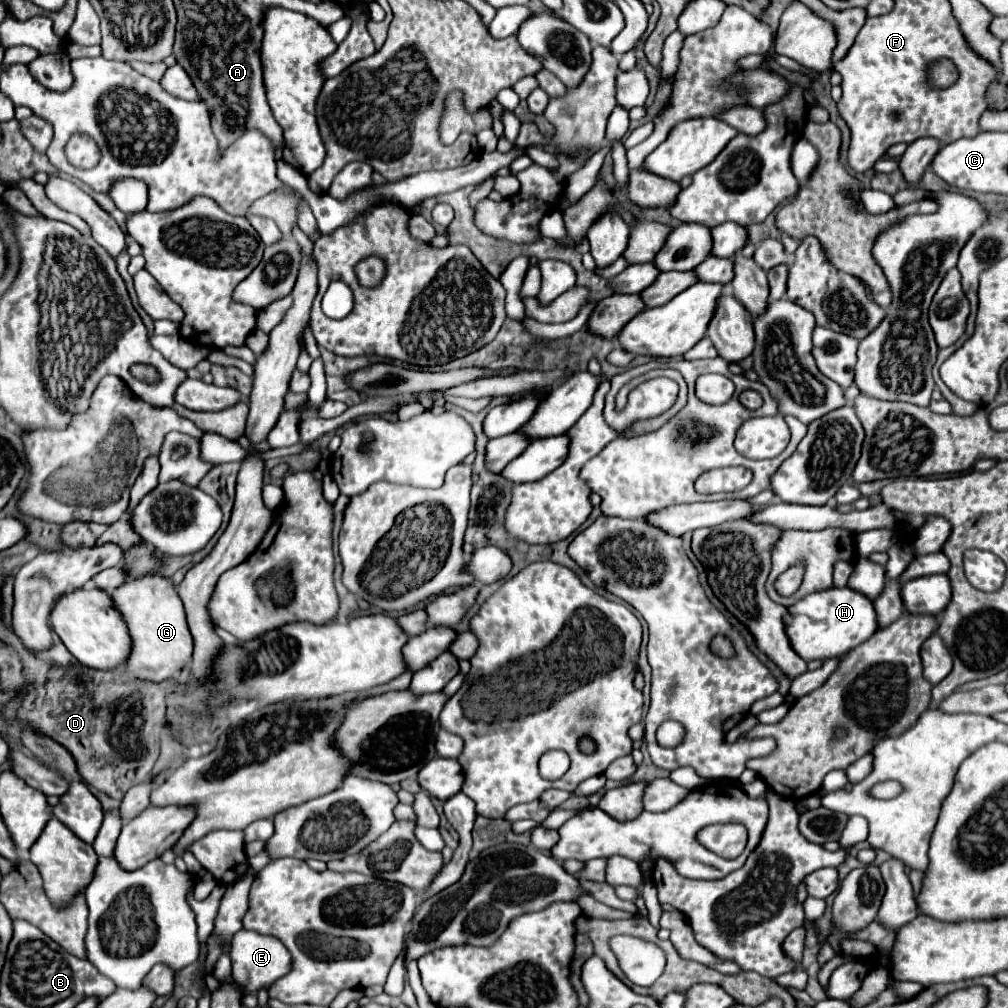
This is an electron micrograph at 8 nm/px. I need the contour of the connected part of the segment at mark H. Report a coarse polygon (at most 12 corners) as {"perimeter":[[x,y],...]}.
{"perimeter":[[842,587],[788,607],[804,661],[834,659],[876,633],[874,599]]}

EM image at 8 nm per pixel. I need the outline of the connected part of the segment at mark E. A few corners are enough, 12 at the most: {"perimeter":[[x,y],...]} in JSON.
{"perimeter":[[232,937],[232,979],[242,995],[268,989],[292,969],[276,937]]}

